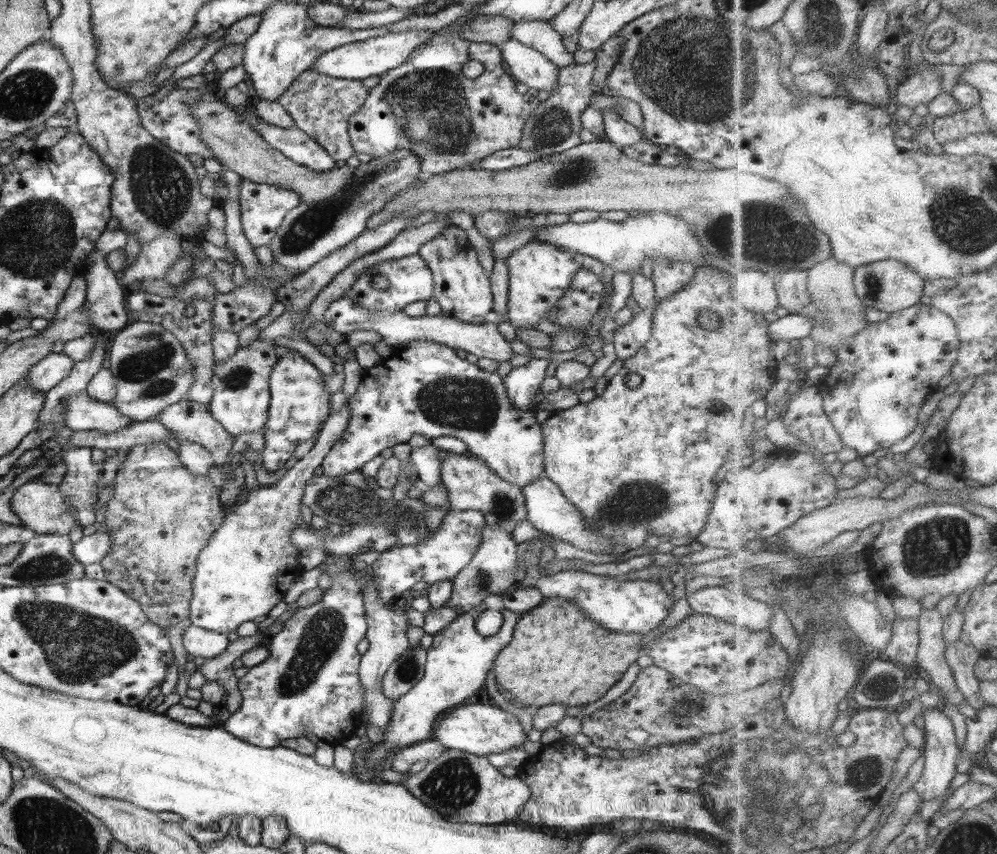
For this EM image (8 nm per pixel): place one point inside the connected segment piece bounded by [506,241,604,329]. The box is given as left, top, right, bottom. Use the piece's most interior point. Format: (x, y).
(539, 273)

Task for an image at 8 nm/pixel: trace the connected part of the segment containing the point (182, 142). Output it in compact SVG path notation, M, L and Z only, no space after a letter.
M175 89L160 101L156 101L153 96L138 99L137 110L141 119L141 126L159 142L184 156L198 154L204 159L214 157L212 151L202 143L196 119L189 112L193 102L197 102L201 94L195 89Z

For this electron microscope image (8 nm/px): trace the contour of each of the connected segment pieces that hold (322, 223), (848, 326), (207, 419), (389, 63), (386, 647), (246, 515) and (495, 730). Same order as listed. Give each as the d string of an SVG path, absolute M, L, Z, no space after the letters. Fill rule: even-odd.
M400 147L394 150L353 167L348 187L340 189L333 198L316 203L303 202L293 209L269 243L274 261L290 271L304 272L321 258L358 238L367 229L366 220L369 217L375 216L385 203L401 194L404 188L410 188L410 184L419 178L422 164L414 150L411 147L408 150Z
M837 257L830 258L810 272L810 292L812 301L808 307L802 309L804 316L812 316L814 320L813 337L819 343L828 344L834 351L838 351L848 340L854 338L858 332L866 330L870 326L867 304L858 294L856 283L856 268L842 262Z
M182 400L160 412L156 420L186 441L202 445L212 454L216 467L228 464L235 436L222 427L204 404Z
M406 30L406 31L386 31L384 35L368 38L360 42L353 42L340 48L324 52L318 56L318 61L310 68L321 74L326 74L331 78L342 78L343 80L360 80L372 76L382 76L390 70L405 65L408 56L432 37L431 30Z
M374 574L372 577L367 577L363 586L365 586L363 592L365 597L365 616L368 626L365 637L370 645L366 653L361 656L359 664L360 685L365 691L363 712L368 712L370 724L380 726L384 731L386 730L386 726L390 724L392 706L394 706L395 700L387 698L383 694L382 680L384 679L386 671L390 668L390 665L411 647L410 640L408 640L408 636L406 636L406 630L409 624L401 611L390 610L389 606L381 604L382 602L377 598L377 585L375 584Z
M346 402L342 409L323 422L312 449L275 484L260 484L255 464L245 456L240 457L239 465L244 468L248 493L241 503L238 494L234 504L226 508L224 522L198 556L193 598L190 600L192 626L227 635L244 622L268 616L268 612L284 600L290 585L305 571L300 551L290 540L290 531L298 523L305 522L300 507L306 484L320 469L324 457L346 430L348 422L350 409Z
M466 702L464 705L444 712L433 728L432 738L448 749L462 750L478 756L487 754L498 754L511 748L523 748L528 739L521 722L514 714L502 710L497 704L472 704Z

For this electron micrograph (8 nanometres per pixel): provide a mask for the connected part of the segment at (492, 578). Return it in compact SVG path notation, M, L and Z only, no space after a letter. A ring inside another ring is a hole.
M486 524L482 529L482 543L476 550L471 562L453 581L451 598L442 607L458 609L460 613L477 613L484 608L484 600L494 594L505 594L507 589L516 584L517 548L516 540L510 531L500 529L496 525Z

